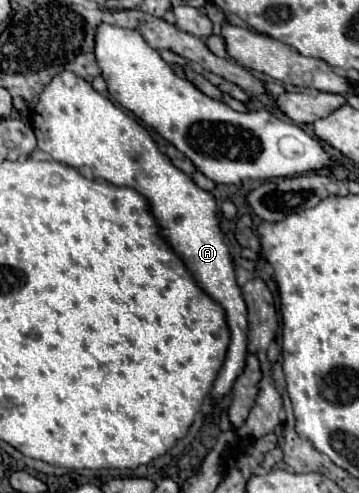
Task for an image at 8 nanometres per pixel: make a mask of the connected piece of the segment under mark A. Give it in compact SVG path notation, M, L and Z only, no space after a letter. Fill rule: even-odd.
M59 73L41 93L39 103L31 115L31 125L37 137L37 149L41 149L43 153L49 153L55 161L67 163L75 169L79 167L89 167L93 171L93 177L105 179L113 185L119 187L131 187L135 191L139 191L143 197L147 197L153 215L159 219L161 223L161 233L163 237L169 241L169 245L185 259L189 271L193 273L195 281L199 283L199 287L203 291L207 291L217 303L221 303L221 307L227 313L227 323L229 323L229 331L231 331L231 343L227 349L227 357L225 363L217 375L217 381L213 385L213 391L209 393L211 403L223 399L231 389L235 379L243 373L245 369L245 359L247 359L247 307L241 295L241 289L235 281L235 269L233 269L233 261L231 261L231 251L229 251L229 243L225 241L225 235L221 231L219 219L217 219L217 203L215 197L197 187L193 183L193 179L189 175L185 175L181 169L177 169L171 159L157 147L157 143L153 141L153 137L149 135L149 131L133 117L129 117L127 113L123 113L119 107L115 107L103 93L97 93L89 81L85 81L83 77L77 77L75 73Z

